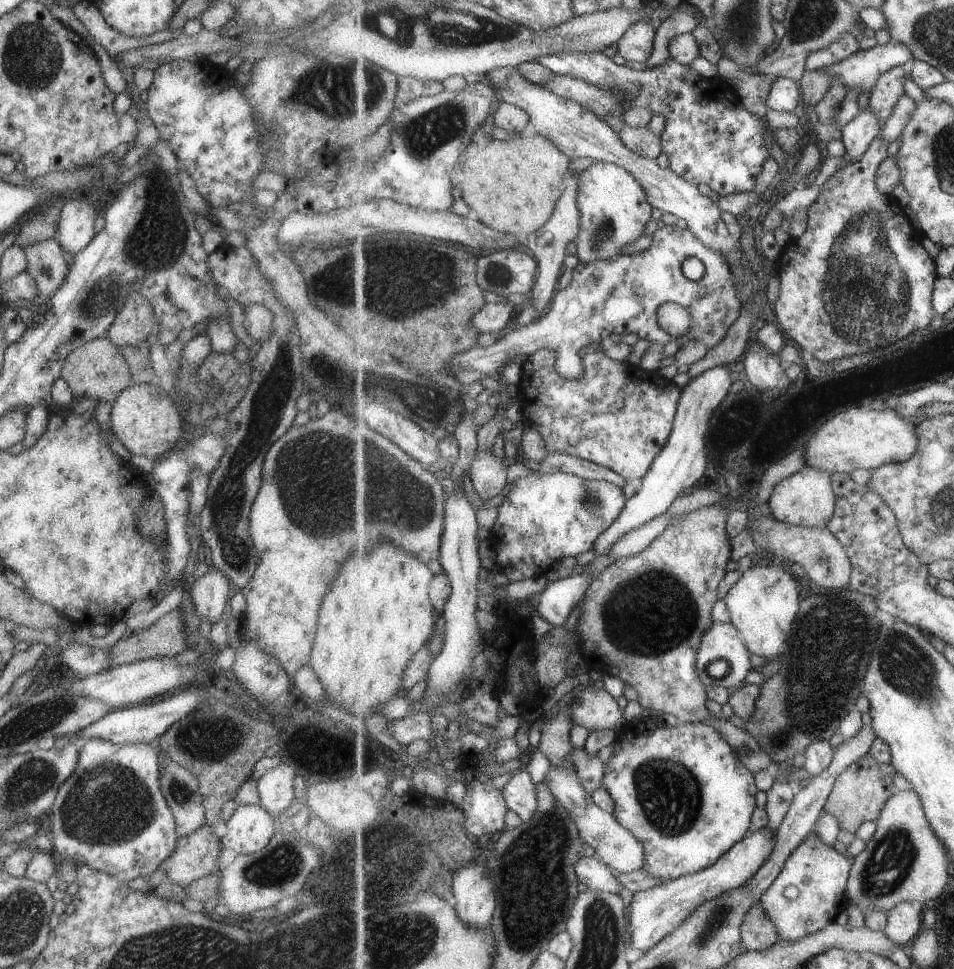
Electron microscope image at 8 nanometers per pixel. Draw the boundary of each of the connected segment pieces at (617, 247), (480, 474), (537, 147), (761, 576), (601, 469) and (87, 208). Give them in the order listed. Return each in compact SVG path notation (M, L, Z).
M596 161L583 170L579 200L583 227L576 241L576 255L580 262L619 259L624 247L646 235L646 226L653 218L654 206L650 204L644 184L636 178L635 173L616 163Z
M488 452L486 456L476 457L471 479L484 502L500 496L500 493L504 492L511 484L504 459L500 460L494 452Z
M539 133L533 137L522 137L520 135L513 135L512 138L508 140L499 140L492 139L489 142L484 142L480 144L482 148L480 152L478 152L478 156L472 156L468 162L466 162L466 174L468 174L468 182L464 184L464 198L466 198L466 202L476 210L476 212L480 212L480 216L478 219L482 222L485 222L488 226L499 230L500 232L506 234L514 234L523 240L526 240L527 237L534 234L536 231L539 231L540 228L546 226L552 216L555 215L556 209L558 207L558 203L560 199L564 196L564 191L566 190L566 186L564 185L565 180L567 178L567 174L569 173L570 164L574 161L566 152L563 151L555 143L555 141L550 140L543 133Z
M782 564L752 566L726 596L732 622L739 628L757 661L766 665L766 658L776 658L790 638L790 630L800 614L800 584Z
M549 452L542 464L538 464L534 460L528 460L526 463L534 471L543 473L565 472L566 474L581 476L586 480L607 480L621 487L628 484L627 479L615 470L569 454Z
M67 200L61 208L57 229L60 238L57 245L70 255L76 255L82 251L97 234L96 218L95 207L86 200Z

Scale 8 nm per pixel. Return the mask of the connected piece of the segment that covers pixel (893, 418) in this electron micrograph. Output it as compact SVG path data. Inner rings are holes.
M854 407L836 415L813 434L809 446L808 466L831 473L851 473L857 468L870 471L891 463L902 463L916 454L920 442L917 426L904 420L892 409L872 410L870 407Z

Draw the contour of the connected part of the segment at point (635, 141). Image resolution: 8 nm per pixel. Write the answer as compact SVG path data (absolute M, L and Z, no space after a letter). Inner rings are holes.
M626 124L626 128L622 130L620 136L628 148L640 156L650 158L650 160L658 160L664 156L662 136L656 134L654 130L650 130L649 127L634 128L634 126Z

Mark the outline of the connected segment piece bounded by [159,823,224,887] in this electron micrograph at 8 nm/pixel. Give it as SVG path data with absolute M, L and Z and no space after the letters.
M206 823L202 828L198 828L186 836L179 837L172 856L168 856L160 864L159 869L166 874L172 883L187 887L192 881L212 876L222 869L220 852L222 852L223 847L220 839L214 833L214 829Z

